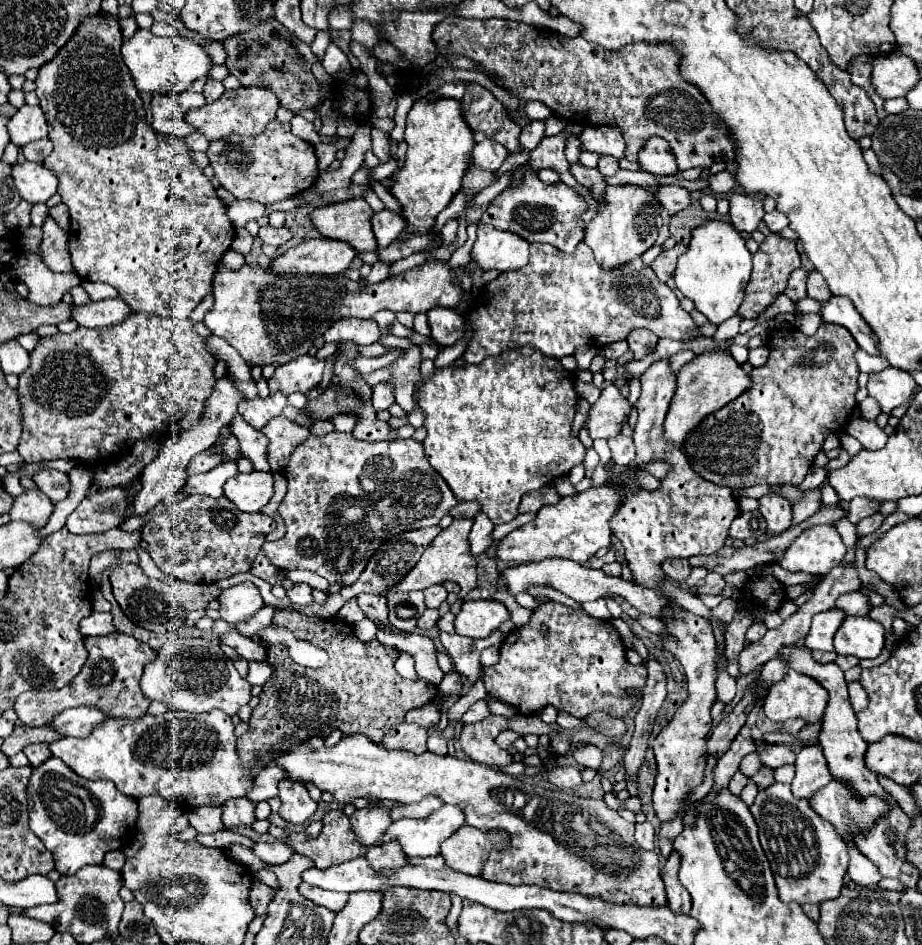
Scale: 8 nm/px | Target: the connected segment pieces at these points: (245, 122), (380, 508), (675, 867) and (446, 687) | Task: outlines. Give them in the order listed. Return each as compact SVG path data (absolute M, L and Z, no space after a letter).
M241 87L237 91L225 91L217 101L207 103L201 109L191 109L185 115L185 121L189 121L189 125L193 125L193 129L205 135L209 141L221 139L227 135L253 137L255 133L263 133L269 121L275 119L277 107L279 107L279 101L271 91L259 89L259 87Z
M331 431L319 437L311 433L301 445L293 449L285 467L285 477L289 491L279 505L279 515L283 517L287 533L279 541L265 543L263 551L267 559L283 571L313 569L313 573L325 577L329 583L339 585L353 585L353 581L363 573L369 557L389 537L409 529L437 525L439 519L447 515L453 505L457 505L457 499L453 497L447 483L427 463L423 445L415 439L365 443L353 439L349 433L339 431Z
M673 851L663 867L663 881L665 881L665 891L667 891L667 903L669 909L675 913L689 913L691 911L691 897L685 891L685 887L677 879L679 871L679 855Z
M451 671L451 673L447 673L443 677L443 681L439 683L439 689L443 693L455 693L455 695L459 695L461 693L461 681L459 679L461 679L461 675L457 671Z

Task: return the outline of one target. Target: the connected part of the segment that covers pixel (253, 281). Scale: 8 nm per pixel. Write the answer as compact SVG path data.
M441 261L423 263L415 269L409 269L401 275L393 275L381 283L367 285L361 289L361 281L351 281L345 275L275 275L265 269L261 269L257 263L243 265L239 271L227 271L219 269L213 279L213 297L215 305L205 315L203 323L207 329L223 337L229 345L233 345L239 355L247 361L249 367L265 367L265 365L285 365L299 355L305 355L313 341L321 337L335 321L343 317L357 317L357 319L369 319L381 309L389 309L393 313L397 311L411 311L411 313L427 313L437 303L439 307L453 309L461 301L461 291L451 285L449 265Z

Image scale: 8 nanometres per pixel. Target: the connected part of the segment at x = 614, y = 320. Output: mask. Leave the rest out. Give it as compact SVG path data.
M583 241L573 253L561 253L553 245L533 243L531 257L525 267L517 271L505 271L483 287L483 293L475 299L471 307L471 323L475 335L467 345L467 351L463 353L463 359L467 363L481 363L489 355L499 355L505 349L521 345L533 345L547 357L561 359L565 355L573 355L575 349L583 345L605 347L607 343L621 341L629 335L631 329L637 327L645 327L657 337L683 341L683 337L689 337L691 331L697 327L691 315L679 305L675 293L663 281L659 281L653 269L643 265L641 259L635 259L619 269L613 269L611 273L605 273L595 263L591 249Z

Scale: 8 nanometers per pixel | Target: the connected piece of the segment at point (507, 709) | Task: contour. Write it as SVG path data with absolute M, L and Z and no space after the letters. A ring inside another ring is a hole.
M487 697L487 703L491 705L491 713L493 715L505 715L505 717L513 717L517 711L511 707L511 705L507 705L507 703L501 703L501 701L491 701L489 697Z

